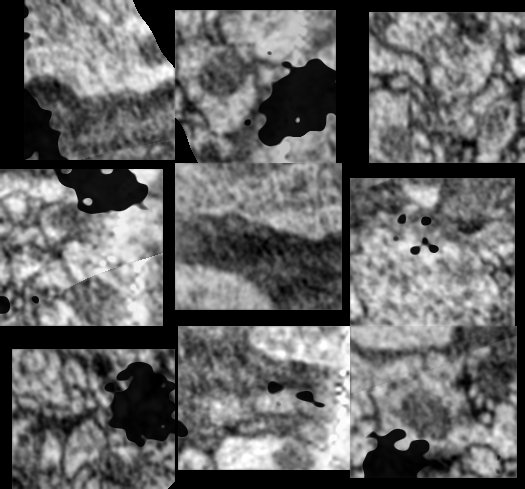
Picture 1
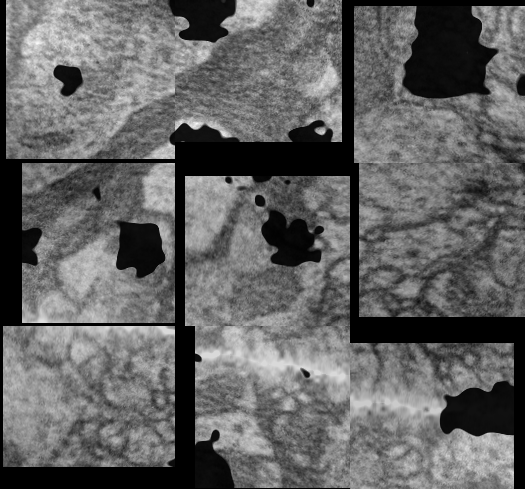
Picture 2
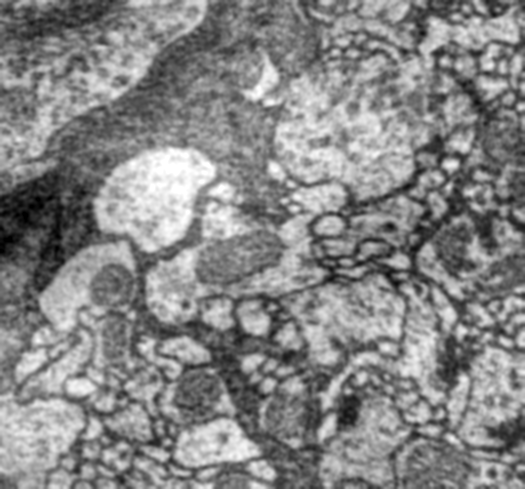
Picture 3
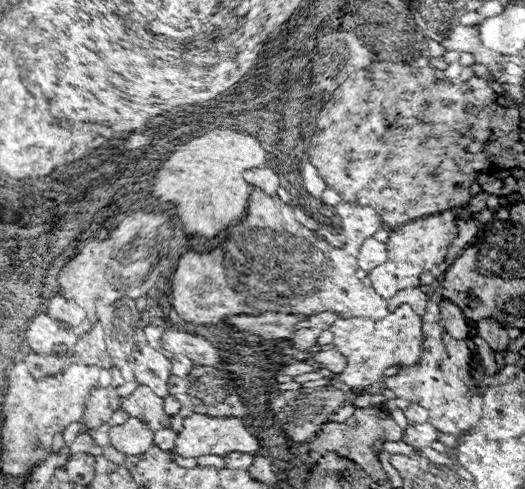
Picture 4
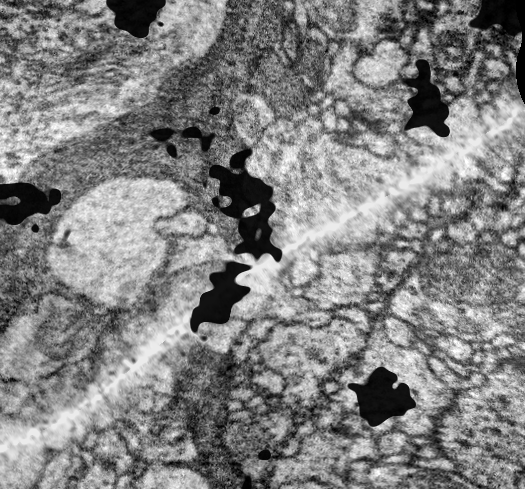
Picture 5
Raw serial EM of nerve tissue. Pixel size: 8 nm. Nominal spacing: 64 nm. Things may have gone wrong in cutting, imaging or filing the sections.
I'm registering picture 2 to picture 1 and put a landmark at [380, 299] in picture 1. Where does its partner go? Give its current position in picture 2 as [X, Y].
[392, 192]

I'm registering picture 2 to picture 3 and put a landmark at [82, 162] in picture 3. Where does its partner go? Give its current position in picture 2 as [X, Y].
[124, 146]

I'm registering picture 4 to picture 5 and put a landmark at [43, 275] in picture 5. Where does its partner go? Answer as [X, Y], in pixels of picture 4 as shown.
[141, 199]

